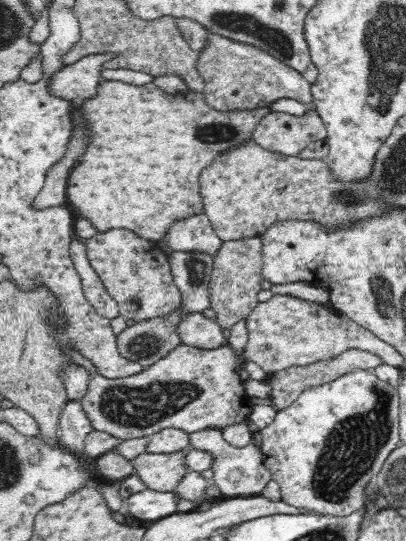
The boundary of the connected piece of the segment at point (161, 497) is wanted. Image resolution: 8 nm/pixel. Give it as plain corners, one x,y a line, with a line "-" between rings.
146,489
131,495
128,504
130,516
142,521
158,521
178,512
181,496
175,490
155,491

